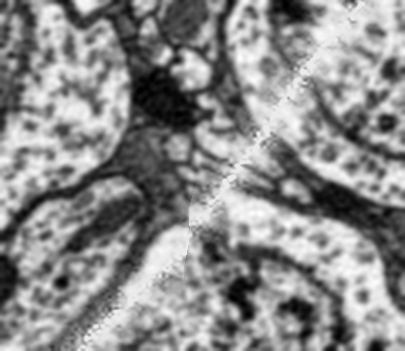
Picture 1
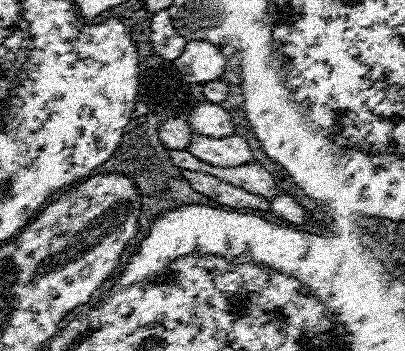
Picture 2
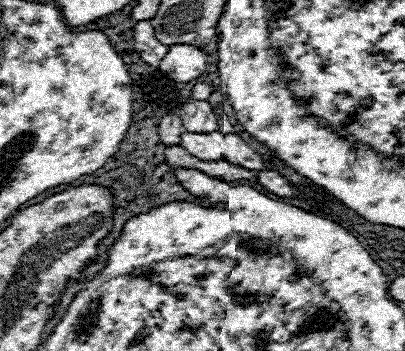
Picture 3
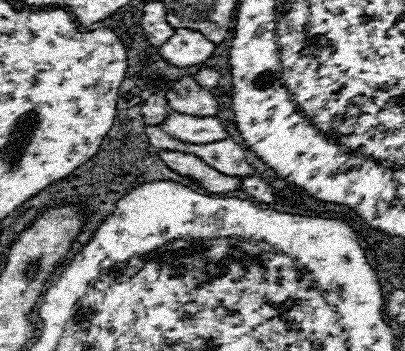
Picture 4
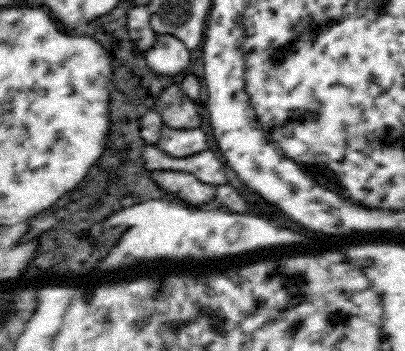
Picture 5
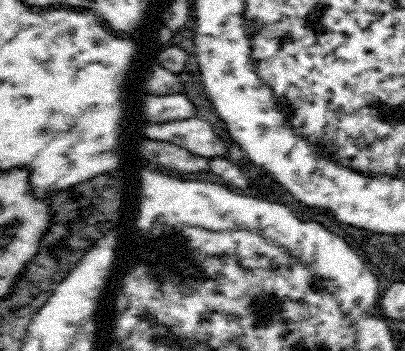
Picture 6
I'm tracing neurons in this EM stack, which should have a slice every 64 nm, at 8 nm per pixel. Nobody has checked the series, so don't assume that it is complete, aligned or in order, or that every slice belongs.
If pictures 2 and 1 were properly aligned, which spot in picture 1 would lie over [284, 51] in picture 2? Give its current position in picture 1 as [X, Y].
[290, 52]

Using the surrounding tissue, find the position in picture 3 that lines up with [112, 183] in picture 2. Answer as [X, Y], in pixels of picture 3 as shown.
[103, 187]

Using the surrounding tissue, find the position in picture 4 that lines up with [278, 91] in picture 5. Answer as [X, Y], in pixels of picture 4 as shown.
[313, 74]

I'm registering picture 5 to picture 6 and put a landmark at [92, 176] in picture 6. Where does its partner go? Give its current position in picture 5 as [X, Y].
[49, 197]

